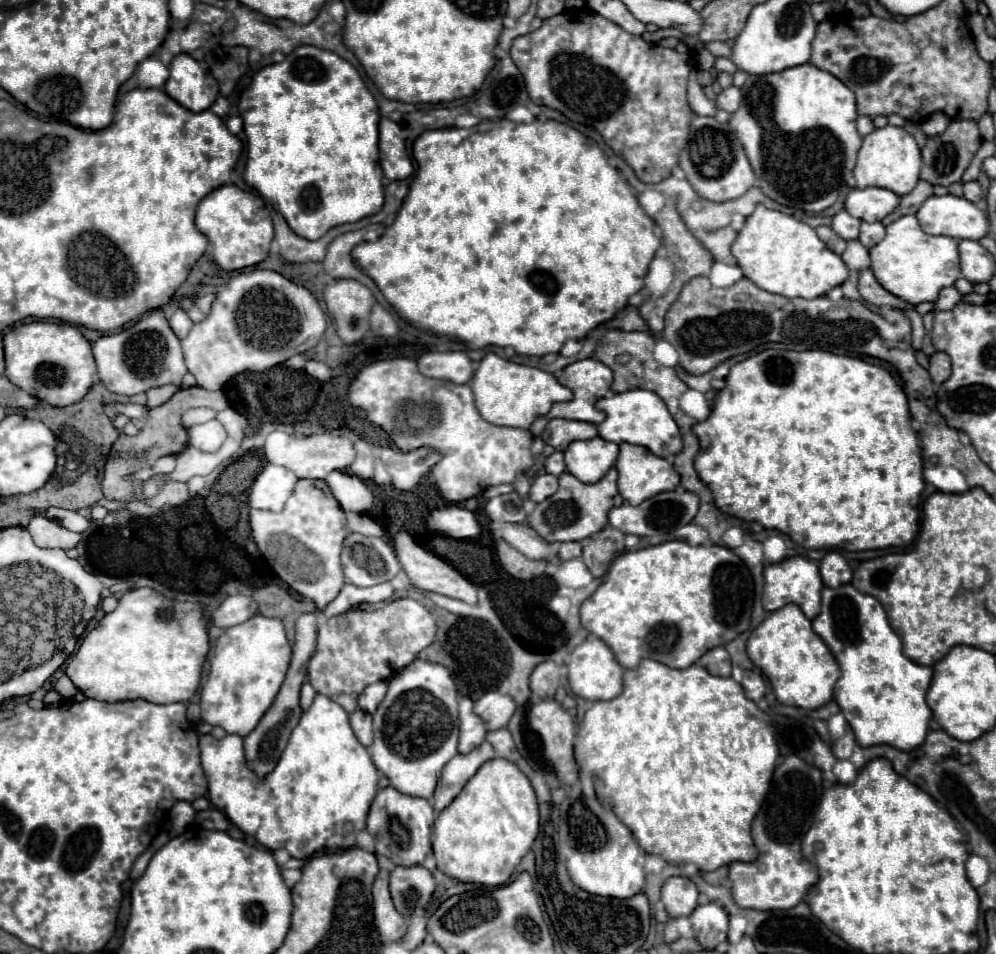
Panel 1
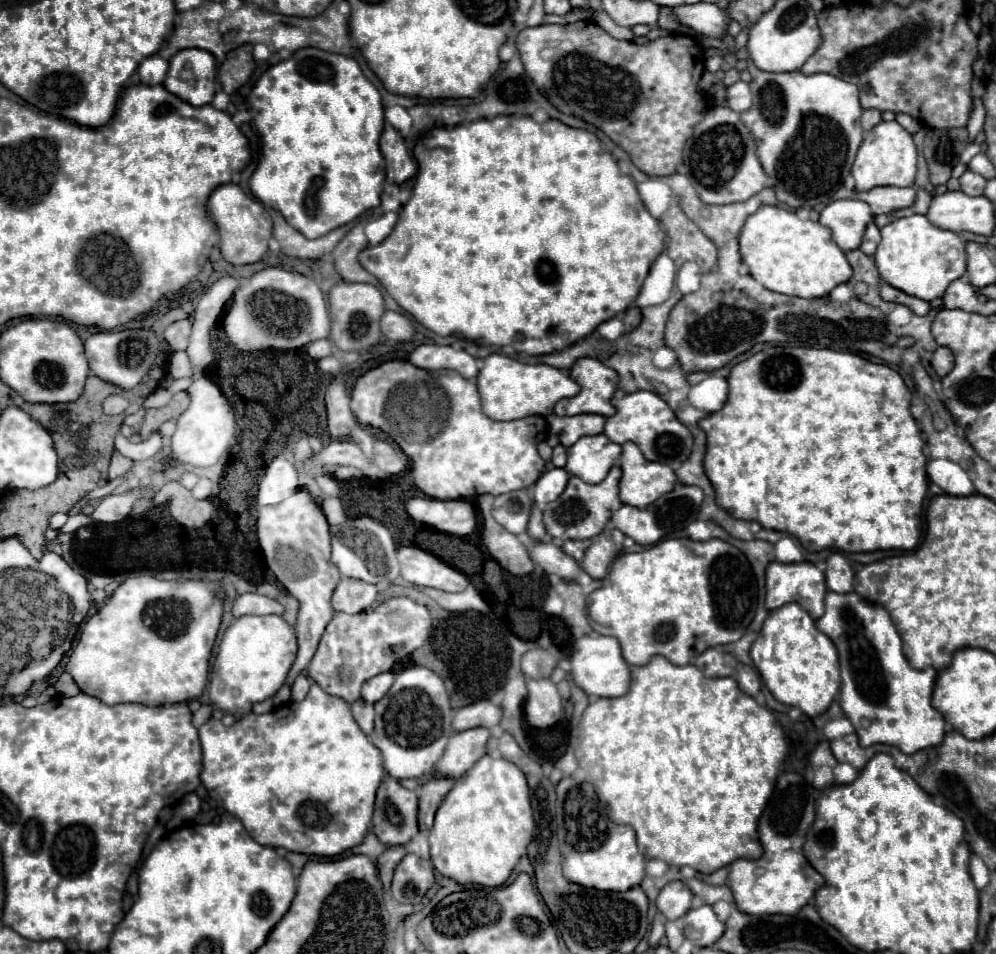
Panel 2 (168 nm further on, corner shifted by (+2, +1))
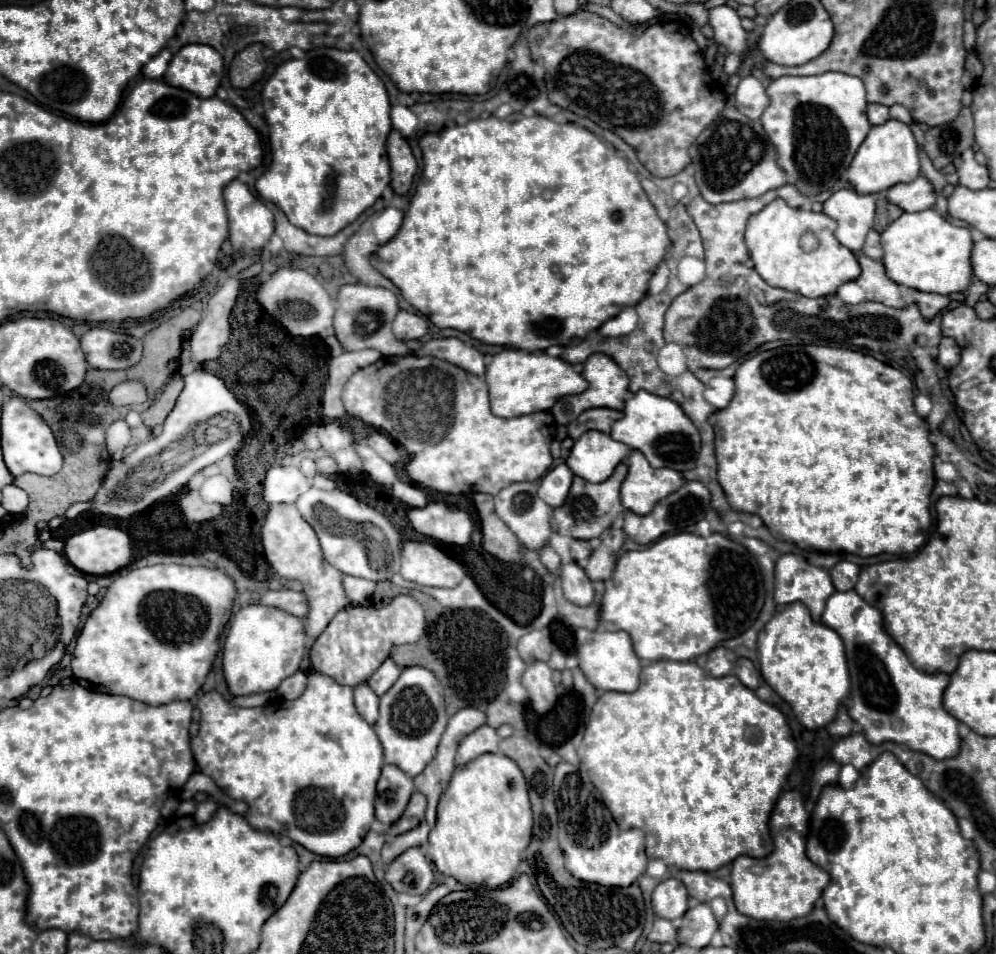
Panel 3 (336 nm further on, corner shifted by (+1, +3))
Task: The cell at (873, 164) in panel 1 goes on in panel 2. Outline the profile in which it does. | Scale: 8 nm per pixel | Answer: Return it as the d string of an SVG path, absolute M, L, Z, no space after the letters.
M880 122L864 134L858 148L852 176L856 180L856 190L870 190L876 186L912 186L916 178L916 146L912 134L908 134L898 122Z

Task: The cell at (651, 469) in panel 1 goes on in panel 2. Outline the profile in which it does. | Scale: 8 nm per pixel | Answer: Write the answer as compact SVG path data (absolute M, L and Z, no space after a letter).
M632 442L622 444L620 468L620 500L628 506L646 508L676 484L676 474L668 464L646 460Z

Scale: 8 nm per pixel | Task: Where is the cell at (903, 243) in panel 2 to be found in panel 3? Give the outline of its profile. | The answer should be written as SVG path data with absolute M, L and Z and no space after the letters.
M933 208L923 212L903 212L895 222L891 222L885 232L881 234L883 244L883 264L889 274L889 278L897 284L921 290L921 292L935 292L935 294L953 294L953 292L965 292L971 284L973 270L971 270L971 248L973 248L973 236L971 228L967 226L953 226L947 222L939 212Z

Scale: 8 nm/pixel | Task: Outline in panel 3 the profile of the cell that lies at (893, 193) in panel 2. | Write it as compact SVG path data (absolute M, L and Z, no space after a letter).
M919 176L909 184L895 184L889 190L885 190L885 196L889 198L889 202L901 206L901 210L905 212L927 210L937 200L937 192L925 176Z

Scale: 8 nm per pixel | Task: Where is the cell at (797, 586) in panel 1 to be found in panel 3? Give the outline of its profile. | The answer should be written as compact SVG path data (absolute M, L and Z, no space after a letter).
M783 554L775 566L775 602L803 602L811 618L821 622L827 598L835 592L829 572L809 564L797 554Z

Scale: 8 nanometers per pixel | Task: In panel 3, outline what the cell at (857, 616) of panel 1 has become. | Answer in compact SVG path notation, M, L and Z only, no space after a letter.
M855 590L835 592L829 598L823 624L833 628L845 642L851 674L849 716L861 724L871 744L897 742L935 760L947 760L959 754L959 720L943 708L943 692L949 684L947 674L925 674L913 668L905 652L885 634L881 612L869 606Z

